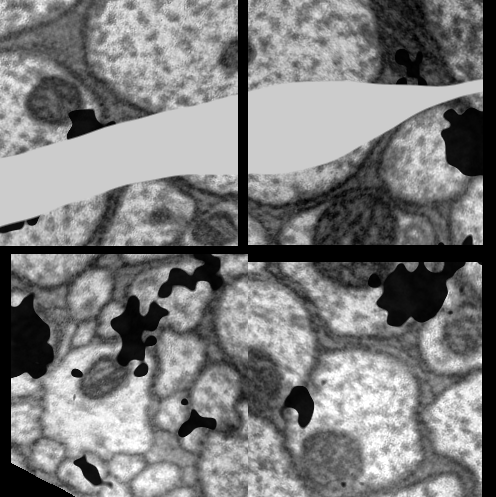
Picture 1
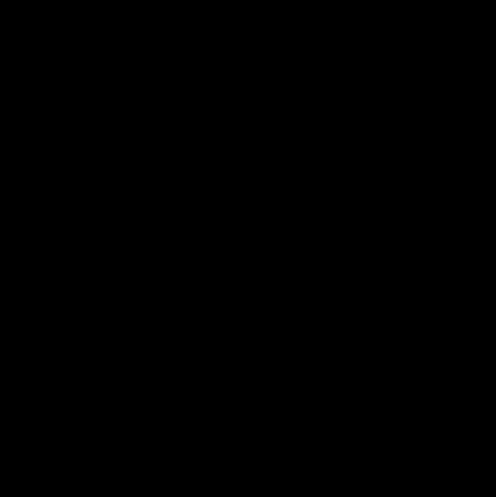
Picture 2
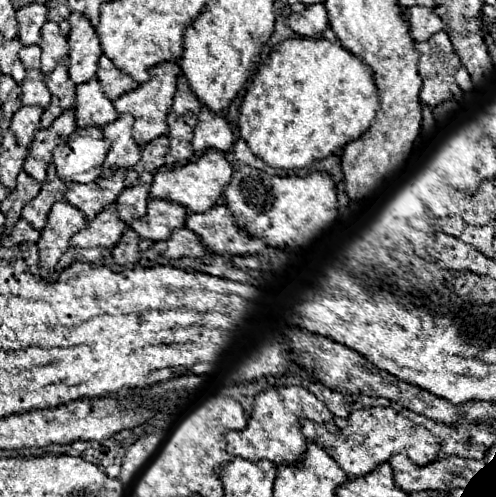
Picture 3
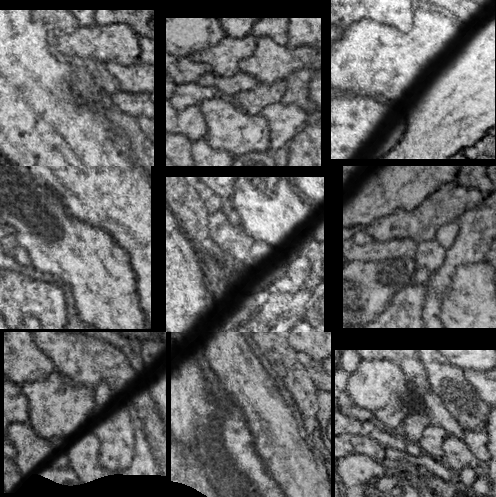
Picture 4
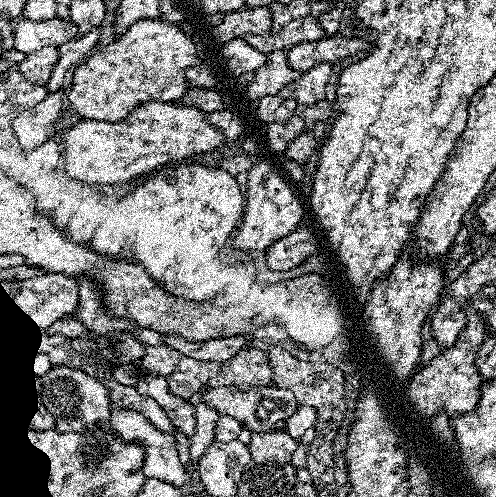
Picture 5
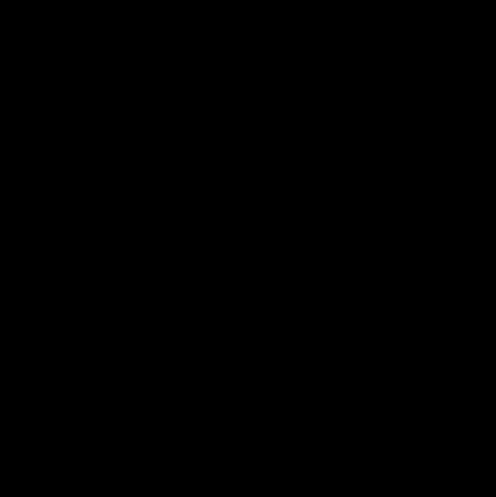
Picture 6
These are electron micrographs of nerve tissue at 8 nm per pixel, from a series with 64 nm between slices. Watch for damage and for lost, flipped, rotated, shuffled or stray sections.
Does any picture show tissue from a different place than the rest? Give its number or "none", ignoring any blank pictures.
1

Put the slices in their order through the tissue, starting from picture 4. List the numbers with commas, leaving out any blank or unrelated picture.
4, 3, 5

